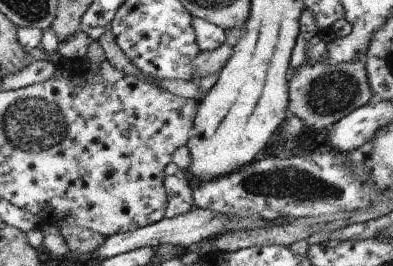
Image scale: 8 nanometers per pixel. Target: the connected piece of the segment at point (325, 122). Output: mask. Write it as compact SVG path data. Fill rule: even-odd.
M364 60L352 63L317 63L304 65L293 75L288 73L288 109L300 118L305 128L325 132L337 121L374 99L370 89Z

